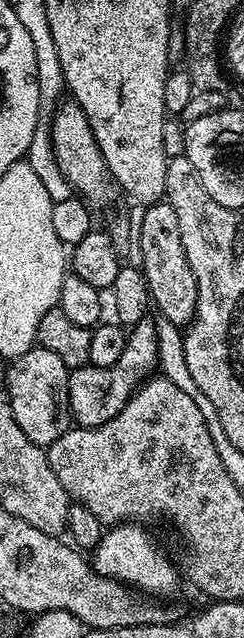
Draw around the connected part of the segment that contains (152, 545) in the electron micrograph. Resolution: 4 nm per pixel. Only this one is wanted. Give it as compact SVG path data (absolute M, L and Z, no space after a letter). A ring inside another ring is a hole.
M119 523L107 528L92 550L92 568L101 577L111 577L114 581L125 583L143 594L166 599L169 598L166 597L169 593L178 589L180 569L170 562L169 555L145 529L140 523Z

